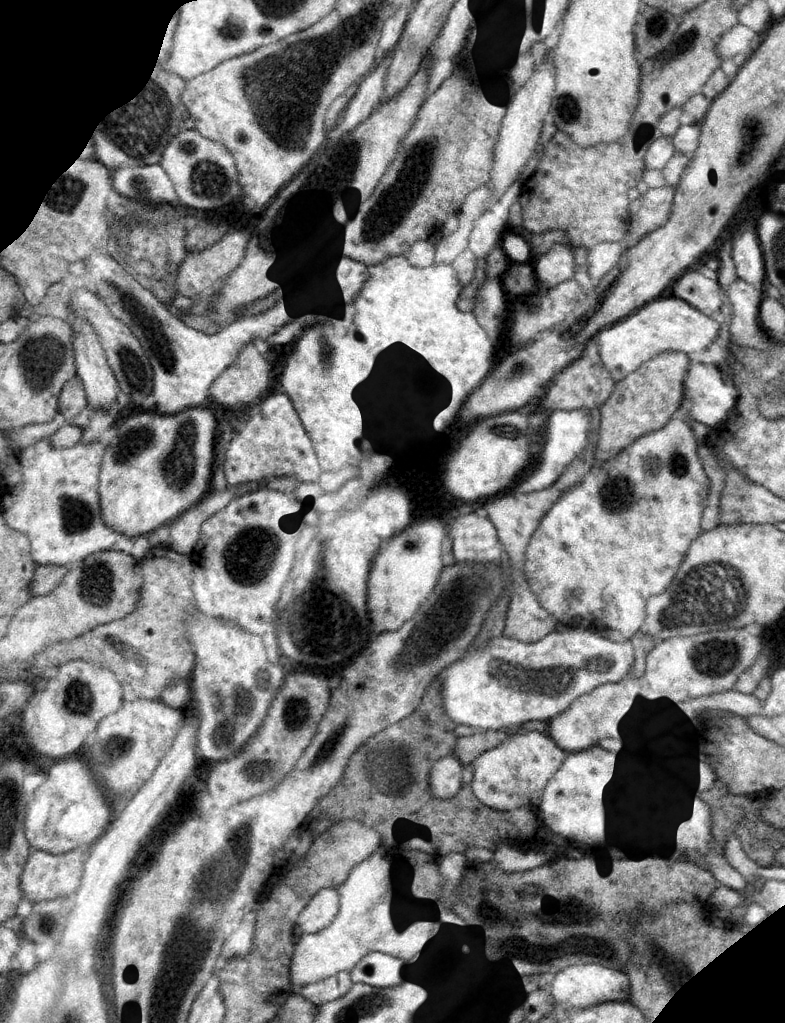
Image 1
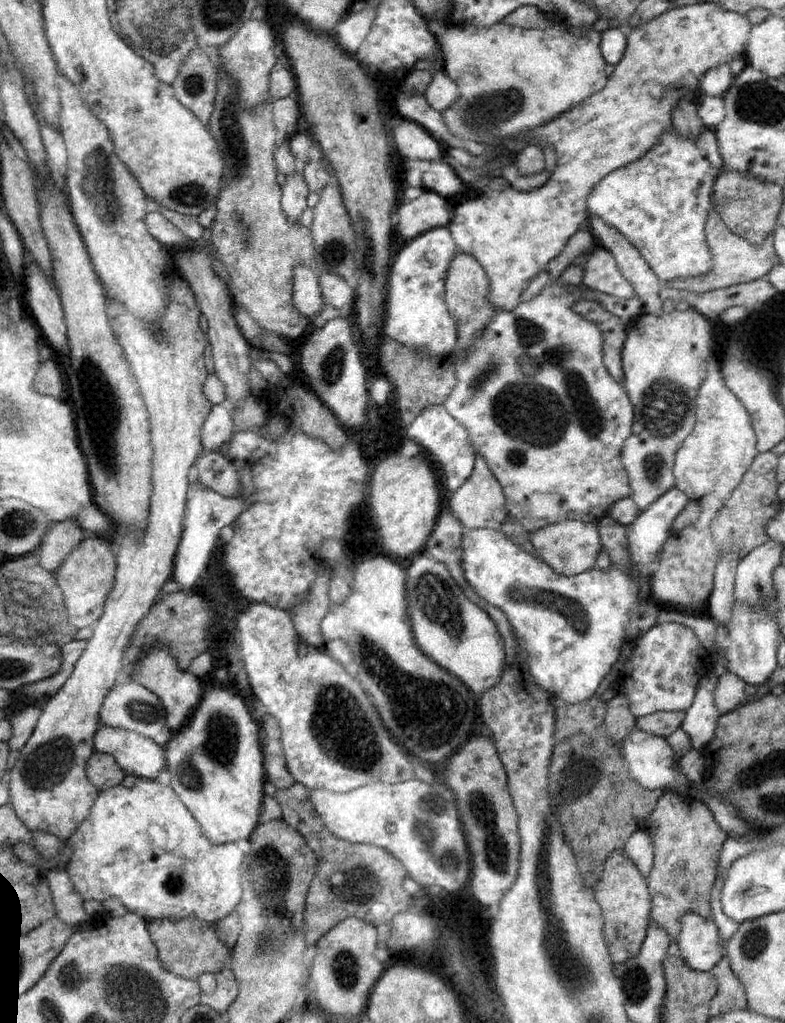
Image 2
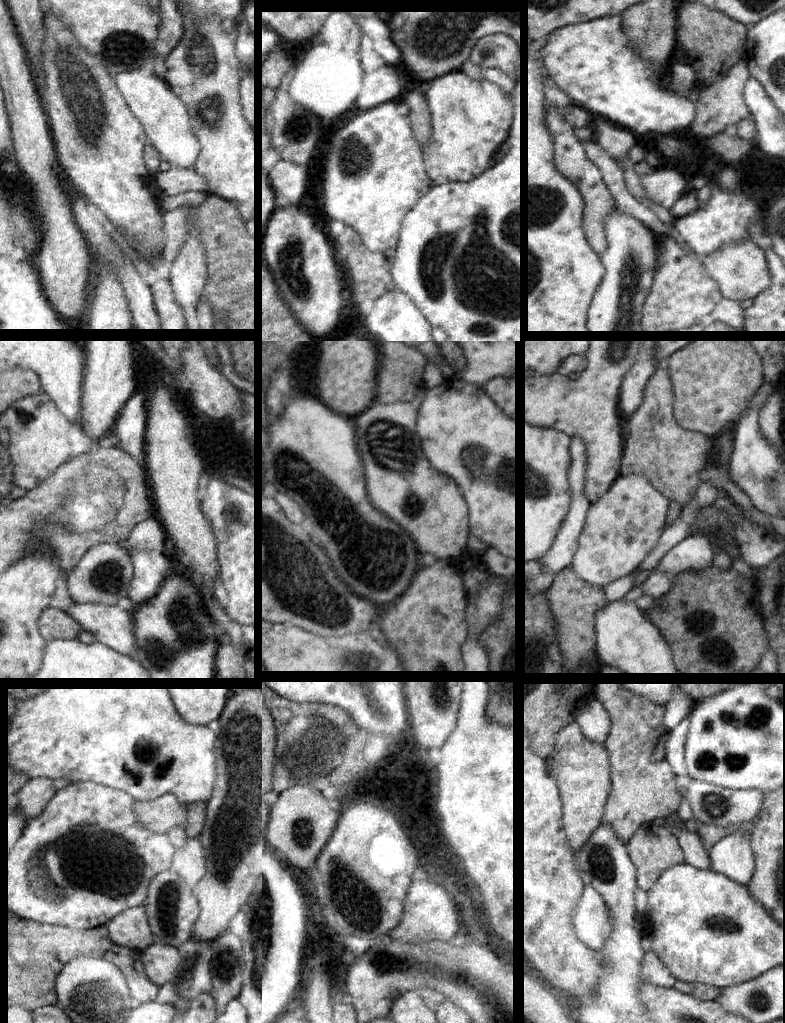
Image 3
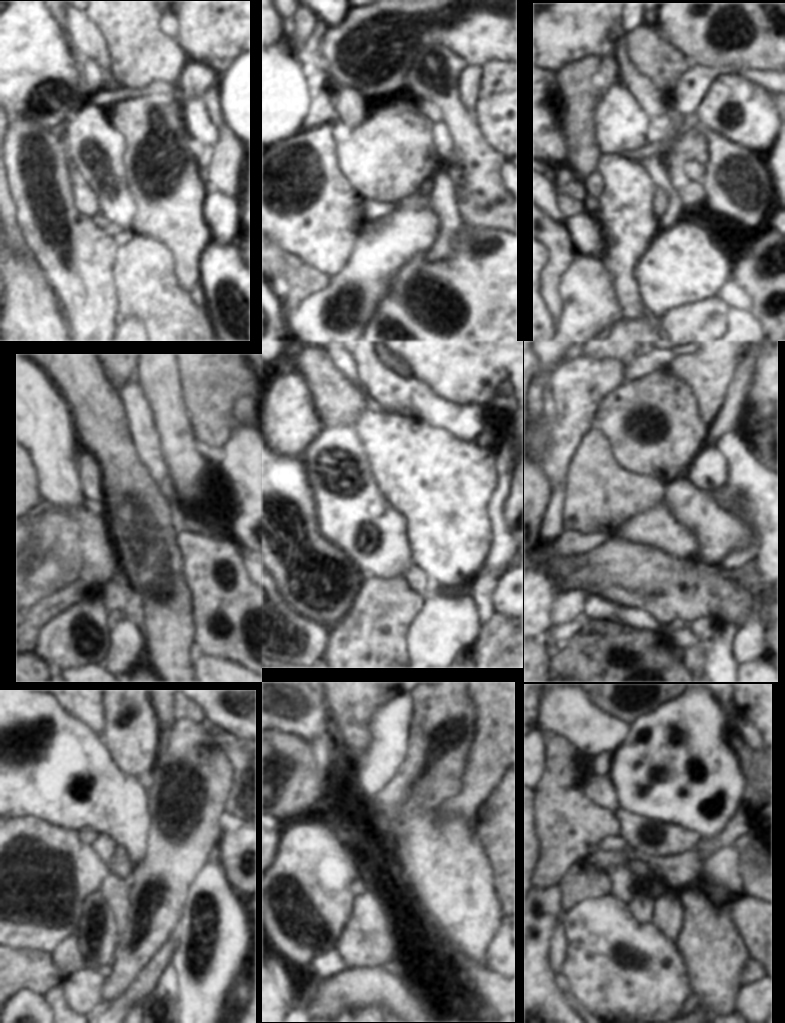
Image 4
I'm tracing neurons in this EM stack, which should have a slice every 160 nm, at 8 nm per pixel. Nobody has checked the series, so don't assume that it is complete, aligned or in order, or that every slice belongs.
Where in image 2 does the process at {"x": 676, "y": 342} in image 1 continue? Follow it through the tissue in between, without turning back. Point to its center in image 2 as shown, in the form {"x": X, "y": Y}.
{"x": 417, "y": 313}

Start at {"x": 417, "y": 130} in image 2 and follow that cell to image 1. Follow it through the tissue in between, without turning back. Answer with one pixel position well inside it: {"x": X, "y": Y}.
{"x": 746, "y": 255}

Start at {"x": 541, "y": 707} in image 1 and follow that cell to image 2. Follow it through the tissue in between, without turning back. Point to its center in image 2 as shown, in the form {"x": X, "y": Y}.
{"x": 570, "y": 629}

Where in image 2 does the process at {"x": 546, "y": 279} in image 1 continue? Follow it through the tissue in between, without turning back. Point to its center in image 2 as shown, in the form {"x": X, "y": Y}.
{"x": 308, "y": 299}

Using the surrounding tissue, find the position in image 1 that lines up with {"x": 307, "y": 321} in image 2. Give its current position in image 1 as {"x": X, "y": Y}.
{"x": 541, "y": 264}

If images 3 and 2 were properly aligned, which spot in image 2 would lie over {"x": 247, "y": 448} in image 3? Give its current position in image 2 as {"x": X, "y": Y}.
{"x": 287, "y": 592}

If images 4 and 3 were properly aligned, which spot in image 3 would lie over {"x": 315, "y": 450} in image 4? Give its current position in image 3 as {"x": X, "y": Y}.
{"x": 358, "y": 423}

